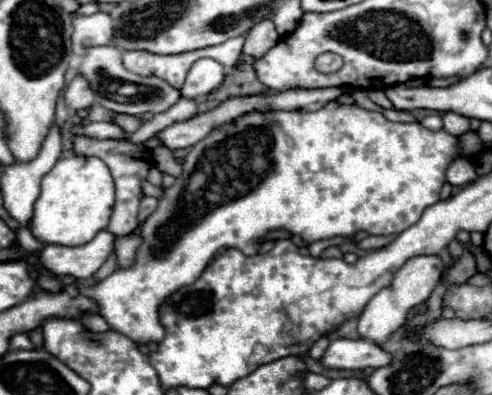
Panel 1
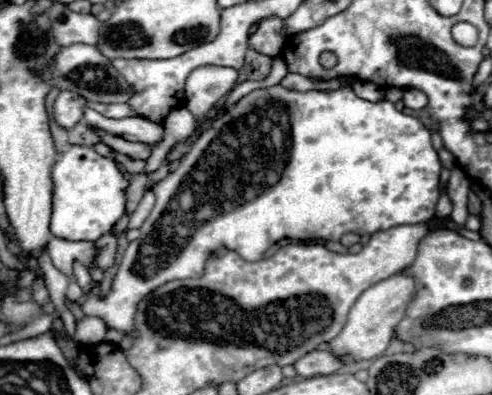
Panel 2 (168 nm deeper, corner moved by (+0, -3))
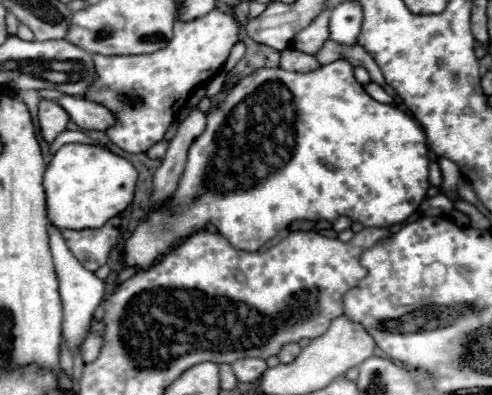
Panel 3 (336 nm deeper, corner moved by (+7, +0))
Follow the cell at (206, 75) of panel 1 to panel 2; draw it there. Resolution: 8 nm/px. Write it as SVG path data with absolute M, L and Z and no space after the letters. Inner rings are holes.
M203 66L195 68L187 78L187 110L195 116L203 116L209 108L213 108L223 96L227 96L237 84L237 70L219 68L219 66Z

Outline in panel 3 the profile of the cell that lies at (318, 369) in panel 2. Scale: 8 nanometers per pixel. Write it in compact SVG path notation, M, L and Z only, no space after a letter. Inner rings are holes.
M288 343L288 345L284 345L284 349L280 349L278 359L280 359L280 363L290 363L290 361L296 359L298 353L300 353L300 345L298 343Z

